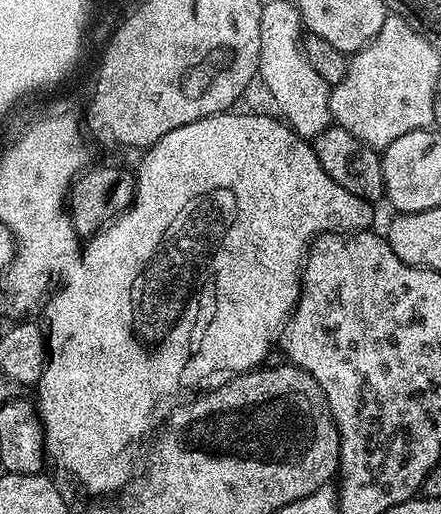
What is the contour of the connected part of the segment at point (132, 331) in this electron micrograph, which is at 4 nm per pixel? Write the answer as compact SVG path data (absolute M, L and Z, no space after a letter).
M228 110L219 112L215 116L209 118L201 118L197 122L189 122L185 126L181 126L177 130L169 130L169 134L165 134L160 140L151 145L142 153L143 161L137 167L137 175L135 177L135 203L131 205L127 211L116 216L110 224L106 225L102 230L95 233L86 241L85 247L82 249L81 255L74 261L75 269L68 274L63 280L63 285L59 288L59 293L52 298L47 304L47 324L45 323L45 335L47 338L47 347L49 355L47 365L43 367L43 378L37 385L39 391L39 400L37 399L37 407L39 417L43 423L43 450L48 461L51 460L64 472L67 476L72 476L77 483L83 484L83 488L93 495L99 496L102 492L111 492L123 479L127 476L127 468L123 465L123 455L146 434L151 428L151 415L155 412L155 407L162 402L166 396L171 396L174 392L181 392L189 388L199 385L203 380L211 377L213 374L245 374L254 371L260 367L265 361L265 356L270 352L273 344L275 345L282 337L283 328L287 324L288 318L291 316L292 310L295 308L296 302L299 300L299 294L302 291L302 272L303 265L306 263L307 254L310 252L311 241L322 236L325 232L358 232L367 230L372 227L371 219L374 218L375 212L372 201L362 200L356 194L351 194L344 187L339 186L325 172L324 167L318 161L317 154L314 152L312 145L306 139L299 136L286 122L282 119L272 117L274 115L258 115L250 116L242 110Z

